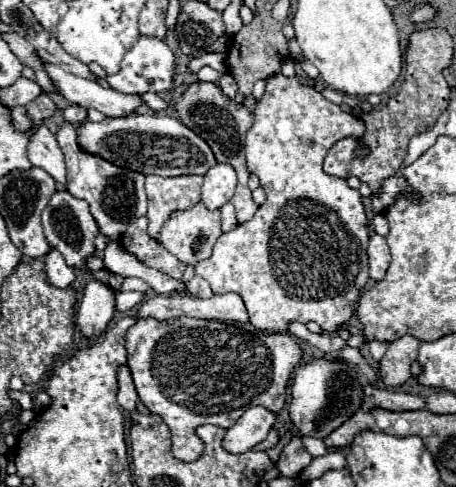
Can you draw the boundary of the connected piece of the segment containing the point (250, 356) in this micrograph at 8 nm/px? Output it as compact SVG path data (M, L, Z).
M140 318L126 334L128 366L136 384L140 400L152 414L162 416L172 432L172 454L178 460L192 462L196 460L204 446L202 440L194 434L194 428L200 424L216 424L220 428L230 428L236 420L252 406L264 406L266 410L278 414L286 402L286 384L292 370L298 366L302 352L294 342L290 332L284 334L266 334L254 330L252 326L240 326L218 320L198 320L198 318L172 318L158 322L154 318Z

